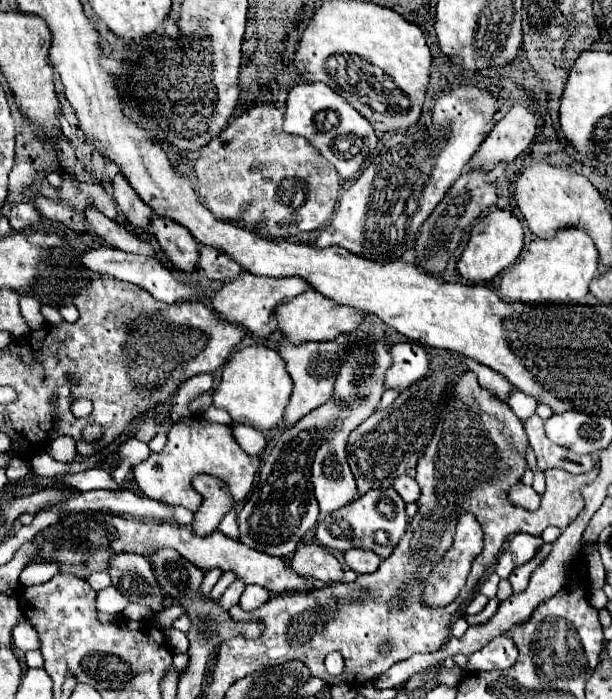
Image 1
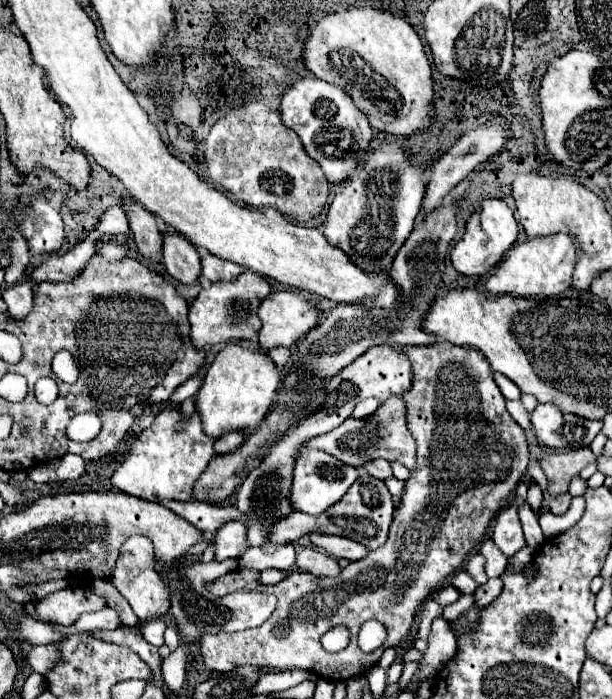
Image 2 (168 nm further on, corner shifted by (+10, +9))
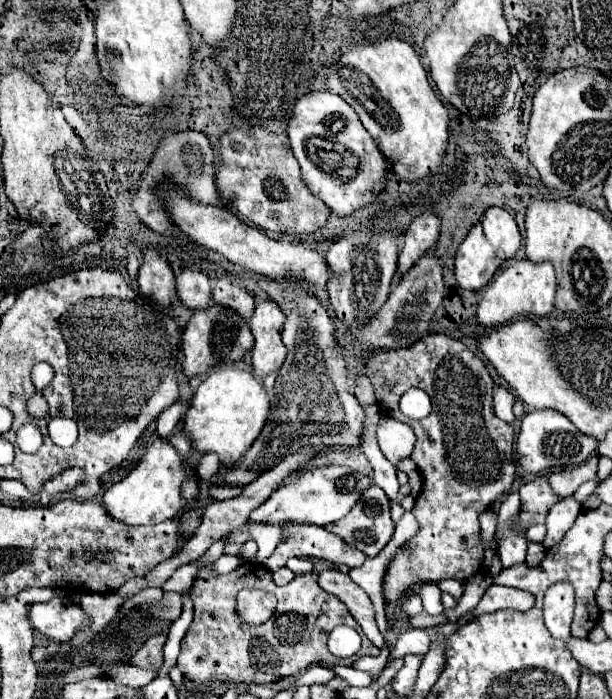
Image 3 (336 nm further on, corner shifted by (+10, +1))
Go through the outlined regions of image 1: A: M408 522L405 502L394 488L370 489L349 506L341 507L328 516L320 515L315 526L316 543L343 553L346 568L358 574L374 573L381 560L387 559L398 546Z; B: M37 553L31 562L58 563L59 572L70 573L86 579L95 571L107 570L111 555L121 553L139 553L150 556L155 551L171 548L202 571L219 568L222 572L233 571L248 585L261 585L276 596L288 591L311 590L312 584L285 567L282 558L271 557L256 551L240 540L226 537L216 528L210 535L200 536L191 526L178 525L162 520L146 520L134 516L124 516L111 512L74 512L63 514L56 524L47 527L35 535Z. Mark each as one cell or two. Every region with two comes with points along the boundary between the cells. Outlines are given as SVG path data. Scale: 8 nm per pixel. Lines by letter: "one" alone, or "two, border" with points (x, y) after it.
A: two, border (342, 552), (353, 547), (362, 547), (372, 550), (381, 559)
B: one

